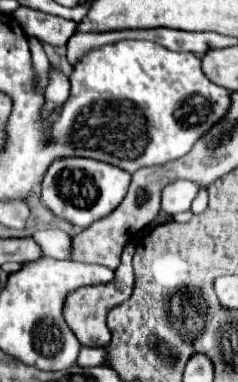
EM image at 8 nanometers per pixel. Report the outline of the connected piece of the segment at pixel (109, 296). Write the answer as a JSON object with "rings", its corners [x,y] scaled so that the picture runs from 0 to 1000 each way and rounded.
{"rings":[[[529,639],[513,660],[513,686],[479,707],[479,733],[462,743],[412,743],[378,754],[328,754],[311,770],[277,780],[269,796],[269,827],[277,843],[294,848],[294,864],[328,880],[328,895],[345,906],[445,906],[462,895],[462,864],[445,853],[445,822],[462,806],[513,796],[521,785],[546,780],[555,754],[563,754],[563,717],[555,717],[555,670],[563,670],[563,639]]]}

